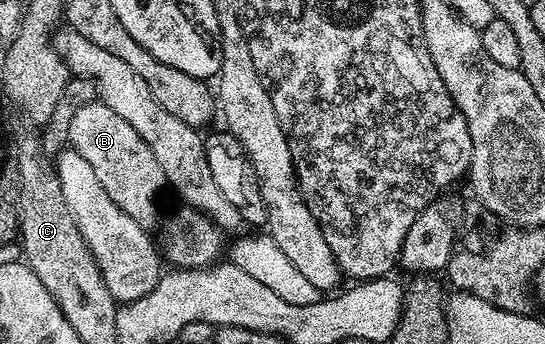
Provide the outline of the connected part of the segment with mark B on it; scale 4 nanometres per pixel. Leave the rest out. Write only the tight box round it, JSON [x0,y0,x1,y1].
[69,101,165,229]

